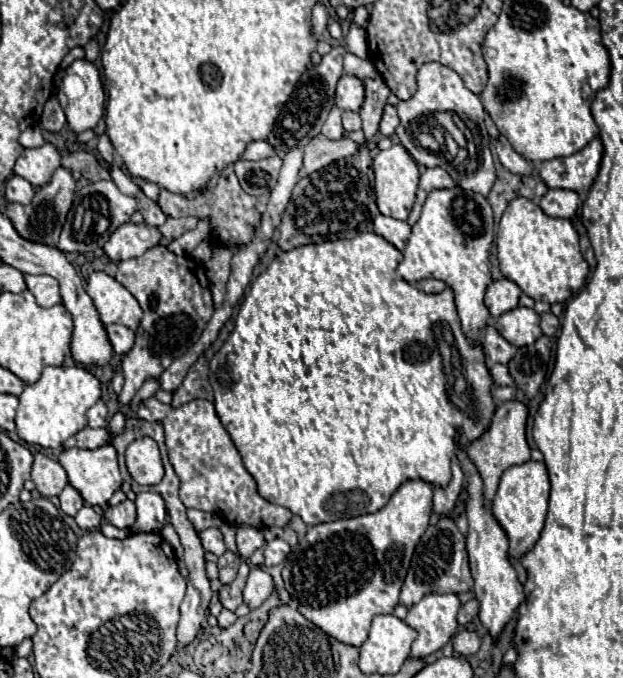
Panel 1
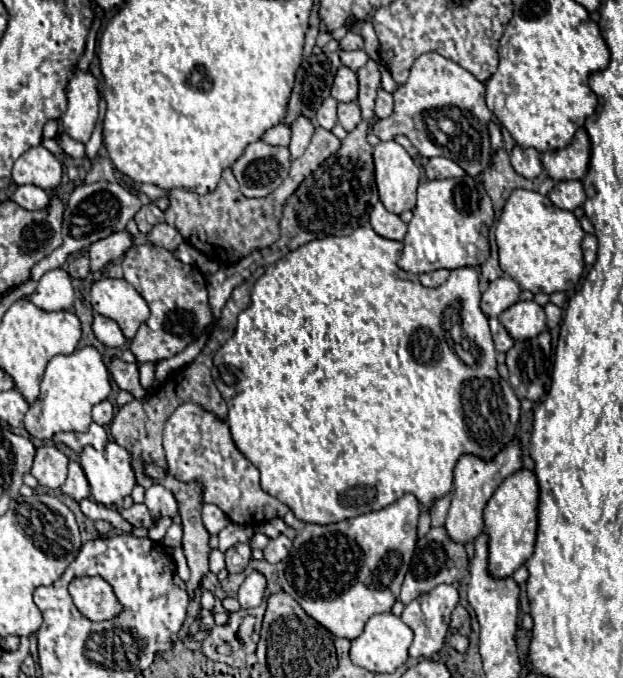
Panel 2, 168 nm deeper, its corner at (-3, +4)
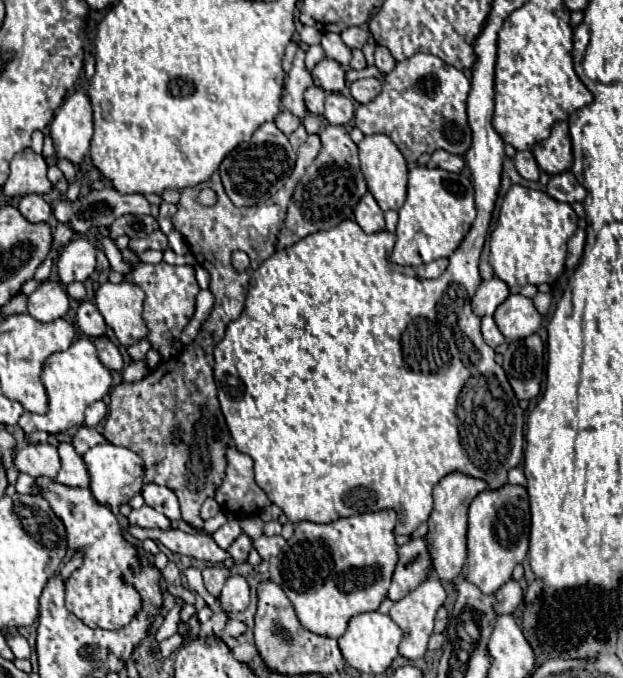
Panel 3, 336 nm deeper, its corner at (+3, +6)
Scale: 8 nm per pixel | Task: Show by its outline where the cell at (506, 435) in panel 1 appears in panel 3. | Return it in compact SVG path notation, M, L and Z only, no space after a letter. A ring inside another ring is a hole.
M453 472L447 474L443 480L439 480L433 488L433 512L427 520L429 524L429 532L425 536L427 548L429 548L429 556L431 556L431 570L439 576L439 580L443 584L453 582L463 566L465 566L465 558L467 558L467 510L471 500L483 492L487 486L485 482L481 482L479 478L469 478L465 474Z

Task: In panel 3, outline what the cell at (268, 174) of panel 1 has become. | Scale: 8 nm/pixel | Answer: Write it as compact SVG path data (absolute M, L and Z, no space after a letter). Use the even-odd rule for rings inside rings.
M265 122L255 130L249 142L239 144L223 158L219 166L219 176L229 200L235 206L255 206L267 202L285 184L285 180L293 172L295 160L297 152L293 150L289 138L275 126L275 122Z

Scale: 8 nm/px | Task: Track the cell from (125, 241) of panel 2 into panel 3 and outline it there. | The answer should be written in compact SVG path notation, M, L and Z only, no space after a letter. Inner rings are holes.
M85 238L71 240L57 258L57 274L63 286L85 282L95 272L95 246Z

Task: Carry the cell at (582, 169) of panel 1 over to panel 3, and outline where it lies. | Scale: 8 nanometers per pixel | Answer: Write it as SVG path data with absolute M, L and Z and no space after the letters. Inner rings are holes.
M555 122L549 138L533 146L533 154L537 164L541 160L541 170L545 170L547 174L561 174L569 170L573 164L573 154L567 122Z

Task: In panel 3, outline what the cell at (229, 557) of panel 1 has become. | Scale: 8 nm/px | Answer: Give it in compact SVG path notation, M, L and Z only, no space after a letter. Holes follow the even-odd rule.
M241 534L231 546L229 546L229 554L237 560L237 562L245 562L247 560L247 554L249 554L249 550L251 550L251 544L253 544L253 540L247 536L247 534Z

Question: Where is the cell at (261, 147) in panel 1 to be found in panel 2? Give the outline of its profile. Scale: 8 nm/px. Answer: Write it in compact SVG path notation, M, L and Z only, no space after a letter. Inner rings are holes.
M277 124L275 128L267 130L261 136L261 140L267 142L267 144L271 144L271 146L287 146L289 144L289 136L291 136L289 128L283 128L283 124Z

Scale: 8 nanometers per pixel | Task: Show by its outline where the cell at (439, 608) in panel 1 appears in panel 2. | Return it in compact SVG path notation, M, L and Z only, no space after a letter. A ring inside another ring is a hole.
M439 584L437 588L433 588L431 592L425 592L423 596L415 598L413 602L409 602L401 614L401 620L413 630L415 638L411 642L409 648L409 656L413 658L429 658L435 652L439 652L445 646L445 638L449 634L449 622L451 622L451 612L453 608L459 604L459 592L453 584Z

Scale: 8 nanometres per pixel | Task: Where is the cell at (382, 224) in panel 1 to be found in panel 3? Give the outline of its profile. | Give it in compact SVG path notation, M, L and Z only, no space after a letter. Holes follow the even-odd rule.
M365 194L357 206L355 206L355 222L363 228L363 232L373 234L379 230L385 230L383 210L377 206L375 198L371 194Z

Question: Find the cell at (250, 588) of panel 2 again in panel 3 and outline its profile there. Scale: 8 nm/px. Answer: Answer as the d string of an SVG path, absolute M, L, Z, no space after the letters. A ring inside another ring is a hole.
M243 576L227 578L227 582L225 582L223 590L221 590L219 602L221 602L221 608L225 612L231 612L231 614L243 612L249 606L249 586L247 586L247 580Z

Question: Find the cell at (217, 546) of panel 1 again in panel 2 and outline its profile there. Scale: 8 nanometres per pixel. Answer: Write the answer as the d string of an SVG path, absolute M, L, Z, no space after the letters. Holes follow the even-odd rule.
M229 522L217 536L219 536L219 550L225 552L231 546L235 546L237 542L249 542L251 536L253 536L253 528Z

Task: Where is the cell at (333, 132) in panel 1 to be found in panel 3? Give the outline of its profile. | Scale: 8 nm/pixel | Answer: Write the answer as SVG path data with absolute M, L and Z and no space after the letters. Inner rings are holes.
M309 86L305 90L305 106L311 114L323 114L323 102L325 102L325 92L319 86Z

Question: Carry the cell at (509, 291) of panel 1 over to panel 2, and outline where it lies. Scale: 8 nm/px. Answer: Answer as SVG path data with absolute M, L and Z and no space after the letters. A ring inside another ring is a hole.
M501 276L495 282L491 282L489 288L483 292L481 310L487 316L499 316L503 310L519 302L519 294L521 294L519 284L509 276Z

